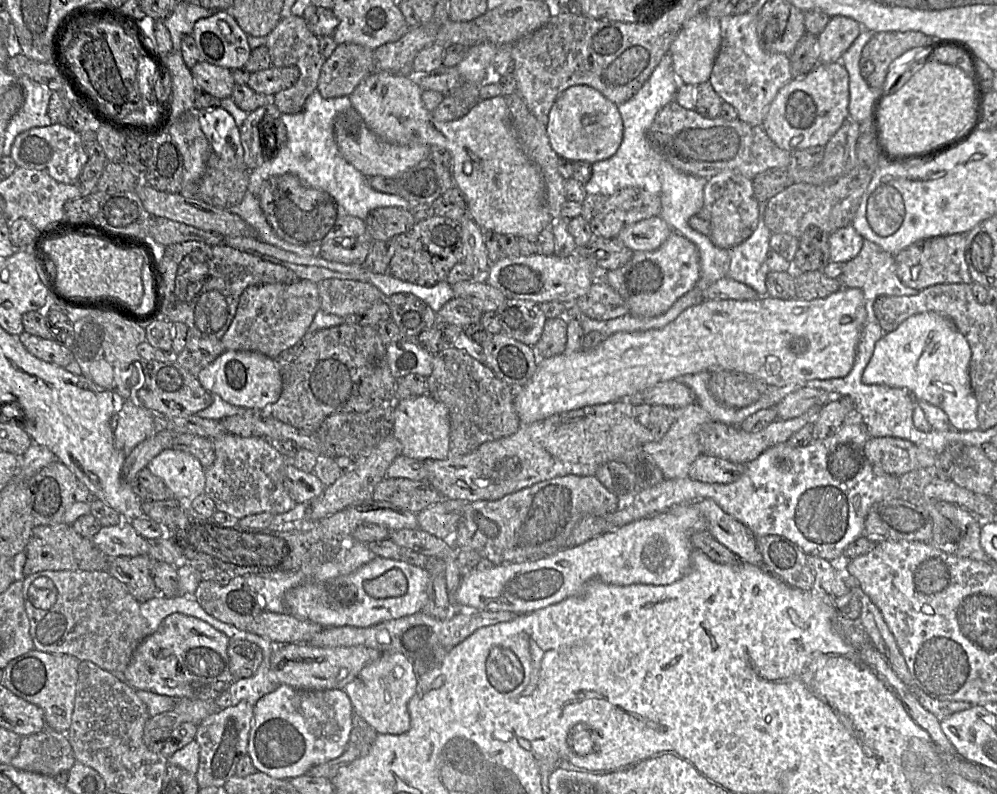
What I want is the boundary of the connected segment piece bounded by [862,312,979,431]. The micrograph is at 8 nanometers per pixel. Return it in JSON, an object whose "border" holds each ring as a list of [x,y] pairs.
{"border":[[[923,312],[903,321],[894,331],[885,333],[876,343],[874,353],[865,368],[862,380],[866,384],[882,384],[912,392],[918,401],[941,408],[948,416],[952,429],[973,431],[979,429],[978,403],[971,387],[969,366],[971,349],[968,341],[948,317],[936,312]]]}

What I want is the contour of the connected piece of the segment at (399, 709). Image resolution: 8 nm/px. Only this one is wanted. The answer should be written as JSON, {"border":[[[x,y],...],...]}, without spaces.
{"border":[[[383,652],[378,660],[364,666],[343,689],[353,705],[354,713],[378,733],[398,735],[410,728],[408,702],[416,692],[418,678],[411,660],[406,656],[396,652]]]}

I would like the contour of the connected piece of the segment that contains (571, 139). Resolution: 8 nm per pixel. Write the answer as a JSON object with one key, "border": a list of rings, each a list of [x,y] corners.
{"border":[[[576,85],[565,90],[553,104],[546,134],[559,157],[593,164],[617,152],[623,138],[623,122],[616,104],[590,86]]]}

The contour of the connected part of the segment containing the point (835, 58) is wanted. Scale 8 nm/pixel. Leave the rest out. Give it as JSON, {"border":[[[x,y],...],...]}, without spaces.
{"border":[[[844,16],[830,18],[826,28],[818,36],[820,63],[839,62],[861,32],[862,26],[854,19]]]}

